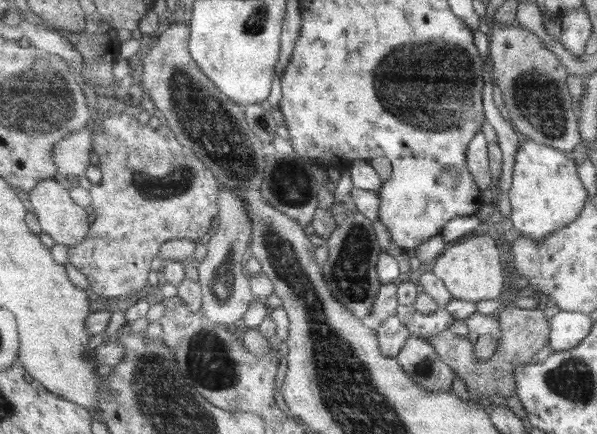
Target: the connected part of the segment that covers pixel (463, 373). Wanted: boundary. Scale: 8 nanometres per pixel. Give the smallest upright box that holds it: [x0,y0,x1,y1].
[422,306,549,400]

